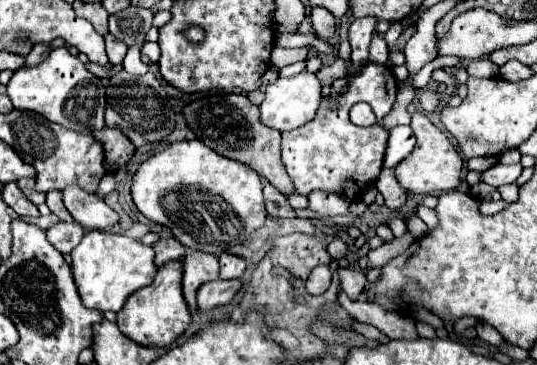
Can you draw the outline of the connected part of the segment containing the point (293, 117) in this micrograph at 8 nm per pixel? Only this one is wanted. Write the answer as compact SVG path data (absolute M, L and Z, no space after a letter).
M302 71L294 77L278 77L274 83L270 83L266 87L266 95L264 101L260 103L260 121L266 127L272 127L276 131L292 131L298 129L302 125L306 125L308 121L314 119L318 103L320 103L320 81L316 79L314 73L310 71Z

